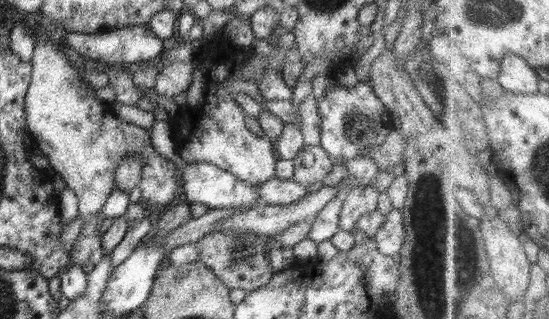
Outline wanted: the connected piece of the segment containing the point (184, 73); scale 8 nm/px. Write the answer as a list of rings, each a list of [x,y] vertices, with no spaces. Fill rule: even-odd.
[[[173,62],[167,64],[155,77],[154,90],[159,96],[174,98],[184,93],[191,86],[193,78],[192,64]]]

